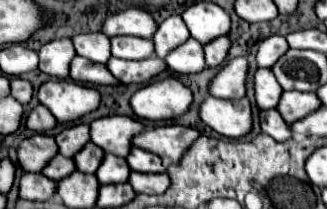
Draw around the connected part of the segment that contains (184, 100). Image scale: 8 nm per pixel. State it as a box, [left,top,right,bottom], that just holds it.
[130,78,192,120]

